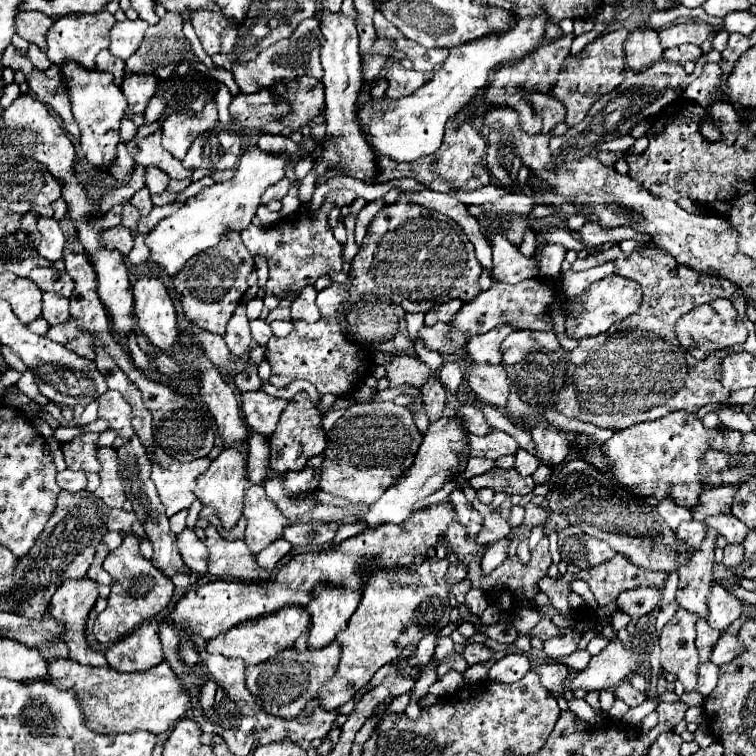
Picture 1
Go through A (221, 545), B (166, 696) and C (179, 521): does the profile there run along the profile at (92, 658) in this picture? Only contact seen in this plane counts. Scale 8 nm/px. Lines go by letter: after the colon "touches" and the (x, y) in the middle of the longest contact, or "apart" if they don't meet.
A: apart
B: touches (86, 665)
C: apart

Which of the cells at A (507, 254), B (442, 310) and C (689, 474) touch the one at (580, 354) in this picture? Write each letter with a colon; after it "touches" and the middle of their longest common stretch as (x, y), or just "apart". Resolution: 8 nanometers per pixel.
A: apart
B: apart
C: touches (656, 419)

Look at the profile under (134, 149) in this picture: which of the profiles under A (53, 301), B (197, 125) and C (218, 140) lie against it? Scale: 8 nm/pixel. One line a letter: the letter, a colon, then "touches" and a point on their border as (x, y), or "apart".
A: apart
B: touches (167, 149)
C: touches (186, 167)

